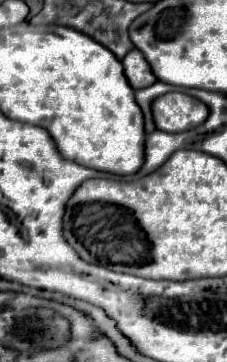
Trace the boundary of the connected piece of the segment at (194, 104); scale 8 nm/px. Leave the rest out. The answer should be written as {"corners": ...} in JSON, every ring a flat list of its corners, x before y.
{"corners":[[167,92,155,98,151,110,155,126,165,132,183,132,187,128,195,128,209,116,209,110,201,100,183,92]]}

